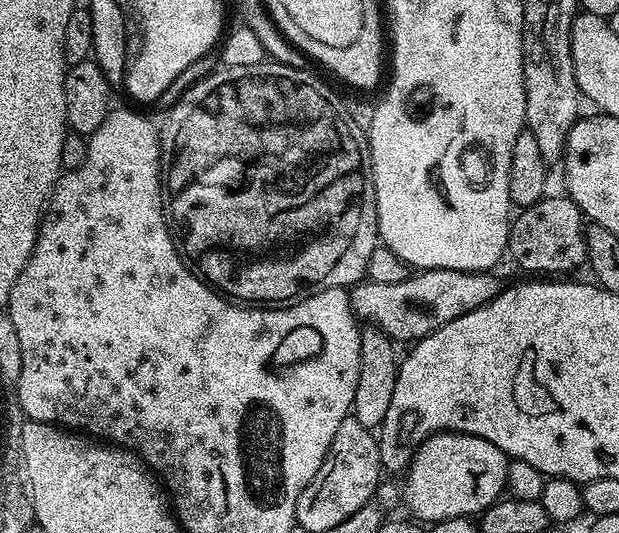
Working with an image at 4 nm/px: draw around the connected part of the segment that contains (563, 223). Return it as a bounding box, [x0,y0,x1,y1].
[508,194,586,274]

